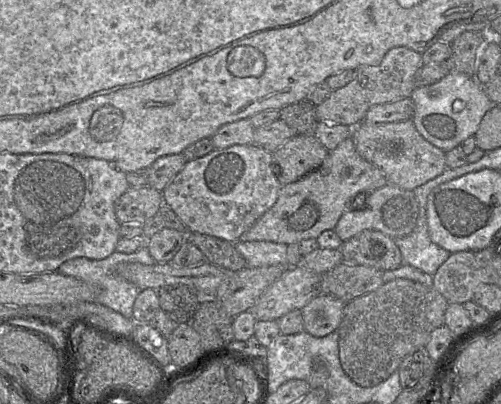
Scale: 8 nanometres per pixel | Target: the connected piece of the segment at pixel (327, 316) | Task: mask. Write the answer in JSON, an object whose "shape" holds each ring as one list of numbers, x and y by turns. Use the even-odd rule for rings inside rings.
{"shape":[[320,294,301,311,304,331,322,338,337,330,346,303,329,295]]}

